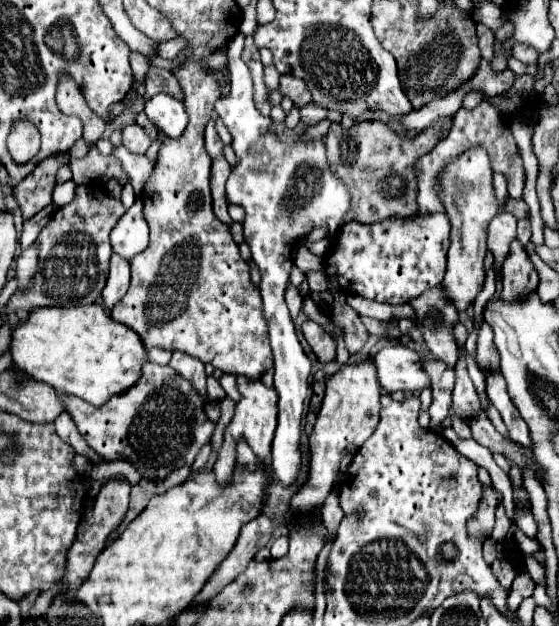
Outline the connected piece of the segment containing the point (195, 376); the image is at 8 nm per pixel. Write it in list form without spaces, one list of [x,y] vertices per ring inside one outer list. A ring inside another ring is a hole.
[[[173,351],[173,357],[171,357],[171,363],[169,363],[179,375],[183,375],[187,381],[193,383],[193,387],[205,397],[205,365],[195,359],[195,357],[189,357],[187,353],[181,353],[181,351]]]

